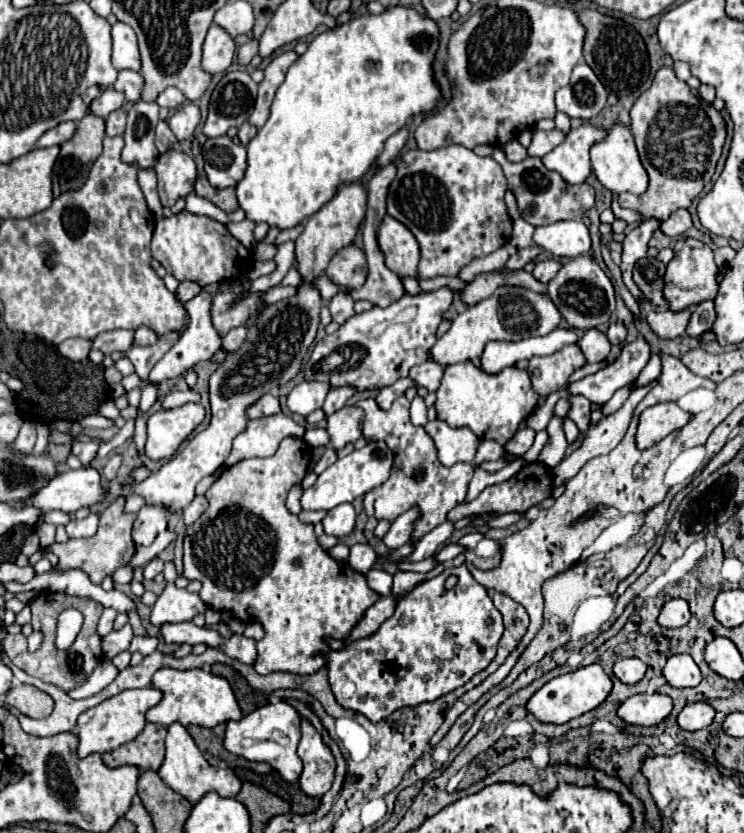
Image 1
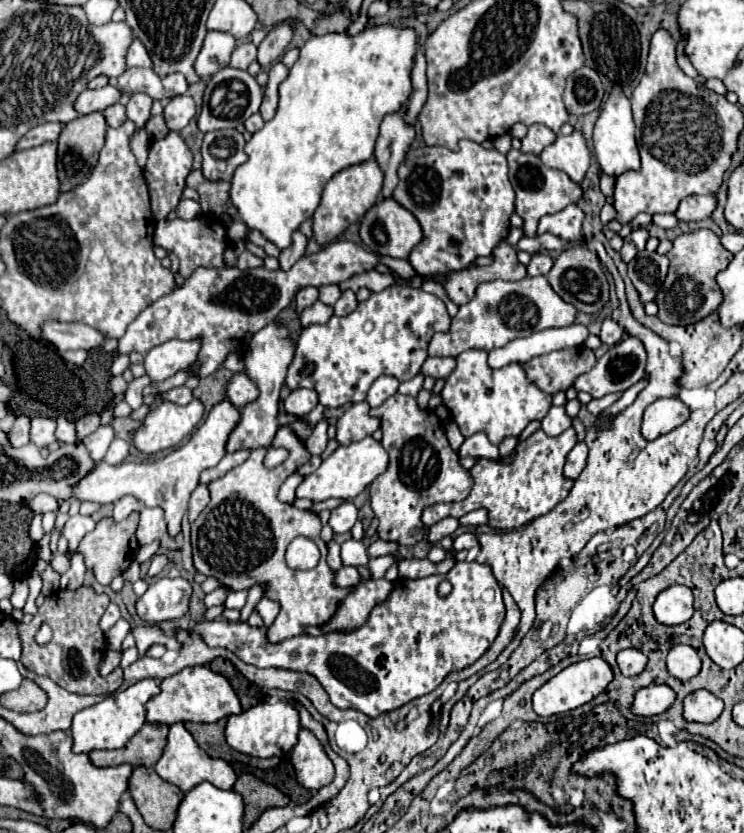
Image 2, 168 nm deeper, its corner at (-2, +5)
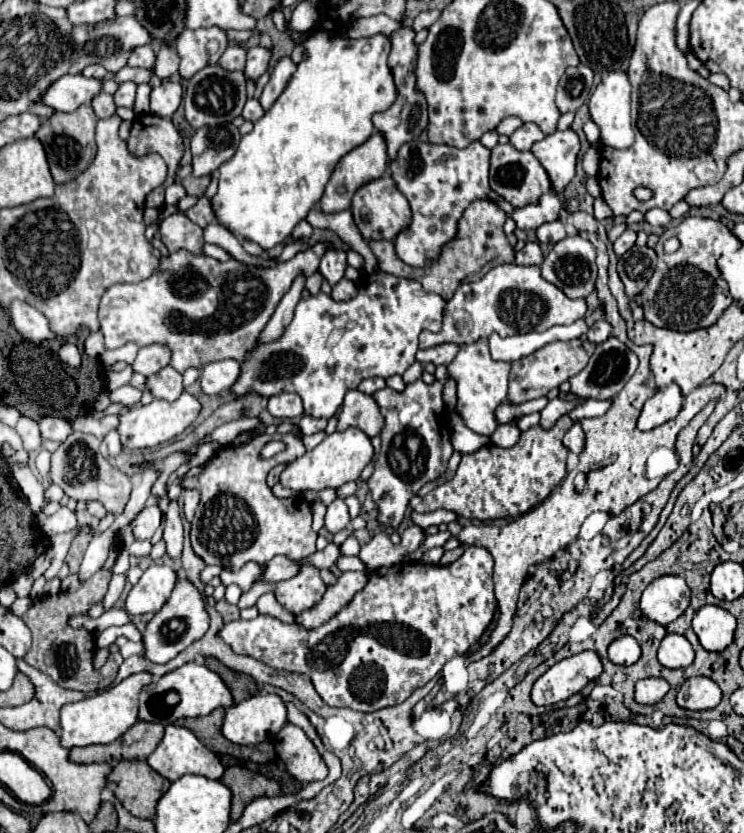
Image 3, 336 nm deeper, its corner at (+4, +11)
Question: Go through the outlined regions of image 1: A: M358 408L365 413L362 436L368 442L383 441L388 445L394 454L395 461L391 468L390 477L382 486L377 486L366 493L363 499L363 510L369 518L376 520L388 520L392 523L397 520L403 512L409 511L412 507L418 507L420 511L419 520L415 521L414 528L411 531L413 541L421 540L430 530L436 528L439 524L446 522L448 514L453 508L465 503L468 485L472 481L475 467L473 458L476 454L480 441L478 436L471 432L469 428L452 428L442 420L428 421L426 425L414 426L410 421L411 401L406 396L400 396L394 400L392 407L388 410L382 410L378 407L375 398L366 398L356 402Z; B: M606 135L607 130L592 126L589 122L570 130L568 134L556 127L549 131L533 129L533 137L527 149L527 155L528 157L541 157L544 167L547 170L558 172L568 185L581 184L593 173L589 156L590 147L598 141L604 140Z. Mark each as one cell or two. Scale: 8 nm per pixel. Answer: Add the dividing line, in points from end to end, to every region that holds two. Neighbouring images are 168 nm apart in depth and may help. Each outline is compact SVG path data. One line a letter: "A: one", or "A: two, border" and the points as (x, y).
A: two, border (422, 427), (435, 445), (437, 457), (445, 465), (450, 466), (457, 461), (472, 463)
B: two, border (566, 134), (560, 143), (541, 157)

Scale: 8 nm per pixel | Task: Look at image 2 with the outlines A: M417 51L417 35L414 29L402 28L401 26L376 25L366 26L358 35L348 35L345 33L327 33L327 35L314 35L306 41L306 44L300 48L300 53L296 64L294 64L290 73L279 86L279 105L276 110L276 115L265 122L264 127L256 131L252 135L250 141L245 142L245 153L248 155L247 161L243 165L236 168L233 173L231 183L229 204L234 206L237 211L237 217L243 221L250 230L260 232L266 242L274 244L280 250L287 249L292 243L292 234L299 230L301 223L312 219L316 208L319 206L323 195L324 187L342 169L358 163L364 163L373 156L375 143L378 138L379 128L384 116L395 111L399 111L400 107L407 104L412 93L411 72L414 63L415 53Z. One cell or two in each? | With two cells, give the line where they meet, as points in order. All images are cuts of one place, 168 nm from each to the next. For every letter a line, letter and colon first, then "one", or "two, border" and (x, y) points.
A: one

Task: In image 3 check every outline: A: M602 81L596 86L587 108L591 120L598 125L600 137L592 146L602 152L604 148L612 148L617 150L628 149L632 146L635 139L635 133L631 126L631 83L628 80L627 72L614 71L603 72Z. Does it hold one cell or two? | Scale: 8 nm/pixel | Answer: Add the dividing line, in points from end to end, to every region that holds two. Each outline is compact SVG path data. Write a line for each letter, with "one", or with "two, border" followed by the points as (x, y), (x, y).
A: one

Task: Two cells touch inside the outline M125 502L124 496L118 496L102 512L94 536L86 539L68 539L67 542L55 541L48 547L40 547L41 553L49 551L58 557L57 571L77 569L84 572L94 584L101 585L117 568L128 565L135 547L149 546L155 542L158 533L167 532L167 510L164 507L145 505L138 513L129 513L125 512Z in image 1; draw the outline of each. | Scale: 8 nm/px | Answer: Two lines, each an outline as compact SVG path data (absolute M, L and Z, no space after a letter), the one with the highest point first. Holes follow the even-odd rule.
M118 496L100 515L98 530L94 536L86 539L68 539L67 542L55 541L48 547L40 547L41 553L49 551L58 557L57 571L77 569L84 572L90 581L101 585L106 577L117 568L127 566L135 552L135 544L131 538L131 530L137 513L125 512L126 498Z
M145 505L136 515L131 530L135 547L149 546L158 533L167 532L167 510L164 507Z

